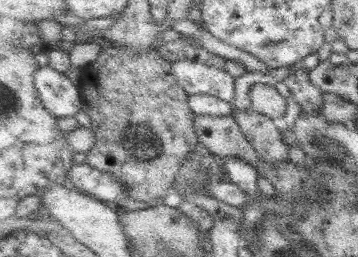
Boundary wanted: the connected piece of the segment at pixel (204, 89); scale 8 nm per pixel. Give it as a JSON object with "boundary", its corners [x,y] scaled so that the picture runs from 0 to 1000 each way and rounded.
{"boundary":[[[511,222],[486,241],[483,280],[531,370],[598,370],[640,401],[656,393],[659,307],[626,268]]]}

